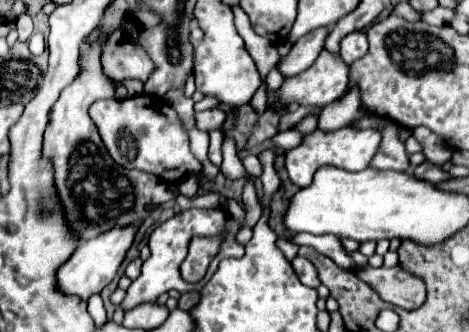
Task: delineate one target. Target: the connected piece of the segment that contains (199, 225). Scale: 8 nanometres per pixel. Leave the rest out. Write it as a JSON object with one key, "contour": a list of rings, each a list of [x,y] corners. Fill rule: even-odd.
{"contour":[[[190,208],[184,210],[178,216],[172,216],[170,220],[166,220],[164,224],[160,224],[152,234],[150,234],[150,258],[142,264],[142,274],[130,284],[124,302],[120,304],[124,310],[130,310],[142,302],[156,302],[156,298],[172,288],[176,288],[178,292],[192,292],[192,290],[202,290],[202,286],[214,276],[218,262],[222,258],[242,258],[244,256],[244,246],[238,244],[236,234],[242,228],[242,224],[238,220],[234,220],[230,216],[230,212],[226,212],[224,208]],[[196,236],[222,236],[222,244],[220,244],[220,252],[216,254],[216,258],[210,262],[210,268],[204,276],[204,280],[196,282],[196,284],[188,284],[182,280],[180,276],[180,264],[184,262],[186,254],[188,254],[188,244],[192,238]]]}

